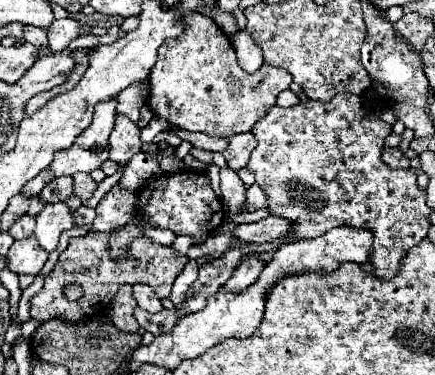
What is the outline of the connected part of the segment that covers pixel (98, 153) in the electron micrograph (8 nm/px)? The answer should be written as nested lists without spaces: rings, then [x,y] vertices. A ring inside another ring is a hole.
[[[115,100],[99,102],[91,126],[85,128],[81,136],[77,136],[71,148],[55,152],[53,164],[49,166],[55,178],[67,174],[73,176],[77,172],[93,172],[107,160],[109,156],[107,138],[115,124],[115,106],[117,106]]]

